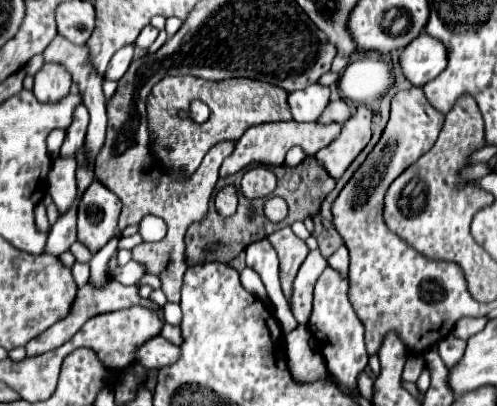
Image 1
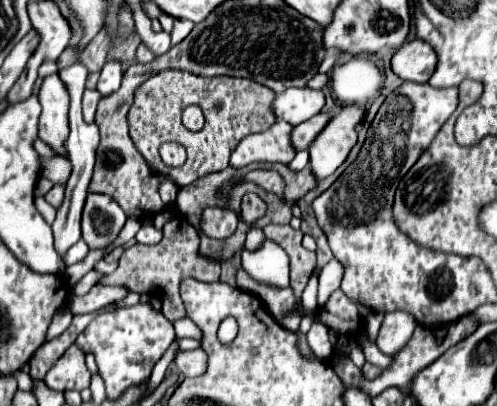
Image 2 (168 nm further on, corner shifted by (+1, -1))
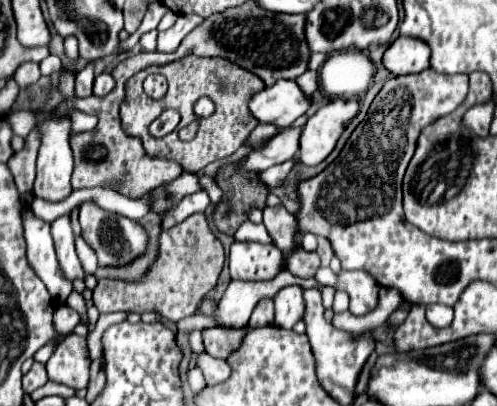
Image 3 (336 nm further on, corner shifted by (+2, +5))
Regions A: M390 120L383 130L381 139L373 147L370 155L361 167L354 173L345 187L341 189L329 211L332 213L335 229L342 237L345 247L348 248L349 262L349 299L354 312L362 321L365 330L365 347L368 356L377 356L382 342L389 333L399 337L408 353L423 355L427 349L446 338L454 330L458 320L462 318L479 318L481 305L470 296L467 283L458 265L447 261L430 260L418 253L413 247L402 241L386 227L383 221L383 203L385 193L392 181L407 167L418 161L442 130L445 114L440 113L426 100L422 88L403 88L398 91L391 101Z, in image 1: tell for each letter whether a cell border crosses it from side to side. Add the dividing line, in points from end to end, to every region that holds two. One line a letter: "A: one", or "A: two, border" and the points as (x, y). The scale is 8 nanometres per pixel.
A: one

